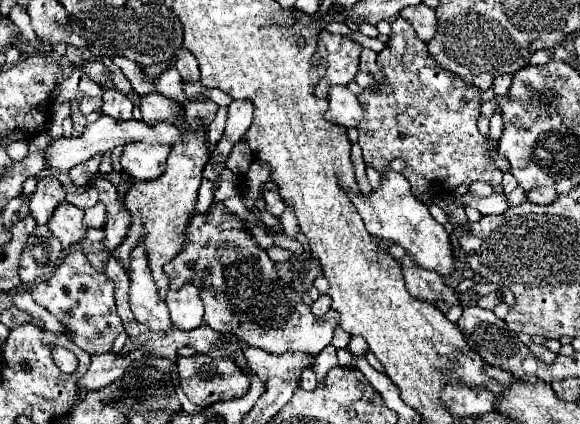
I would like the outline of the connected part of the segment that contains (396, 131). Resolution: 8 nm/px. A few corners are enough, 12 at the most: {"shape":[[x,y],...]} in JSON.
{"shape":[[396,16],[358,96],[358,144],[427,206],[502,172],[476,126],[482,90],[442,72]]}

